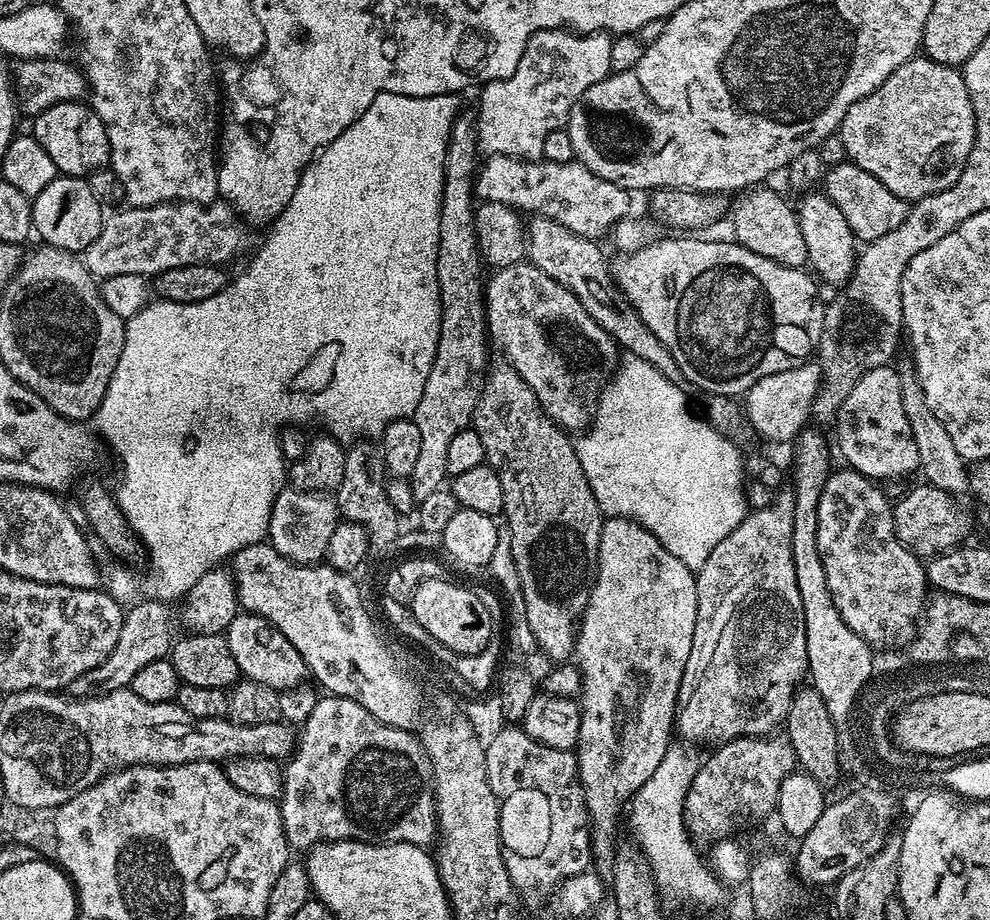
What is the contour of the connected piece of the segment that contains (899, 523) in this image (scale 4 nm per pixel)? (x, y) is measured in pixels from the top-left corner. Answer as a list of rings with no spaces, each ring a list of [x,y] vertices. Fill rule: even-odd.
[[[920,482],[900,501],[895,501],[892,510],[894,530],[907,548],[928,558],[947,552],[949,548],[961,547],[965,543],[964,535],[968,532],[968,516],[956,504],[959,504],[957,497],[951,496],[946,490],[938,490],[930,483]]]

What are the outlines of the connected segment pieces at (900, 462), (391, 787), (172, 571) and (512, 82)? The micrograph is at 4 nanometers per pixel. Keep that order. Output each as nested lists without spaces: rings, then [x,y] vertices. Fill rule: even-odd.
[[[892,366],[875,368],[846,394],[846,402],[840,407],[840,415],[834,421],[836,444],[845,456],[847,467],[860,472],[873,482],[900,480],[919,469],[918,446],[914,446],[914,434],[910,430],[910,418],[906,418],[906,406],[902,406],[900,378]]]
[[[321,695],[310,718],[299,729],[295,749],[282,768],[278,803],[289,849],[311,850],[330,840],[431,845],[438,836],[432,760],[412,735],[409,729],[378,722],[370,710],[350,698]]]
[[[448,93],[446,95],[428,95],[428,96],[412,96],[402,94],[392,94],[392,100],[398,106],[402,106],[403,115],[406,118],[406,126],[398,126],[396,134],[409,132],[416,140],[416,148],[408,148],[408,152],[412,152],[412,156],[408,156],[408,160],[412,160],[412,164],[432,164],[432,172],[368,172],[368,115],[362,114],[356,121],[346,130],[342,130],[342,134],[338,134],[338,138],[334,138],[334,142],[330,142],[330,146],[326,146],[326,150],[317,156],[303,172],[300,173],[300,181],[298,182],[298,190],[294,190],[294,198],[290,198],[290,202],[282,210],[282,214],[277,220],[272,221],[267,229],[268,237],[264,240],[264,245],[256,252],[256,257],[248,264],[248,269],[241,274],[240,277],[233,279],[218,294],[214,294],[210,298],[206,298],[202,302],[194,302],[193,304],[175,304],[169,300],[157,299],[155,302],[149,302],[145,308],[138,314],[134,314],[134,318],[126,321],[124,329],[124,345],[122,346],[122,358],[118,358],[118,366],[114,370],[114,374],[110,378],[110,386],[106,386],[106,394],[102,398],[102,402],[97,406],[94,413],[95,431],[98,433],[99,439],[104,440],[112,447],[114,455],[120,459],[120,472],[124,475],[124,485],[120,489],[115,489],[114,497],[117,506],[121,508],[122,514],[128,520],[129,526],[143,547],[146,549],[146,557],[152,563],[152,577],[149,580],[143,580],[140,576],[135,576],[132,572],[107,572],[102,576],[102,584],[109,596],[120,601],[121,605],[128,606],[133,602],[139,601],[141,597],[151,598],[153,600],[162,600],[165,602],[179,601],[194,586],[194,582],[198,582],[198,578],[202,578],[202,574],[206,574],[209,568],[223,565],[225,561],[241,552],[247,544],[261,543],[267,537],[268,523],[272,514],[272,507],[276,501],[276,496],[282,490],[282,485],[286,480],[286,461],[282,450],[280,449],[280,433],[289,426],[307,425],[307,420],[317,420],[320,424],[325,424],[327,435],[337,438],[345,438],[344,436],[356,436],[352,438],[376,438],[379,437],[389,426],[396,420],[409,419],[415,413],[422,390],[426,386],[426,378],[430,374],[430,366],[436,357],[436,347],[438,346],[438,334],[440,333],[440,287],[438,286],[438,274],[436,273],[436,259],[438,258],[438,234],[440,233],[440,203],[444,197],[443,187],[438,186],[445,180],[445,154],[446,146],[449,142],[450,130],[456,117],[461,113],[460,108],[461,97],[457,93]]]
[[[541,28],[530,38],[514,74],[491,80],[480,92],[480,113],[475,113],[476,140],[485,157],[517,156],[540,160],[546,134],[565,127],[570,110],[590,86],[612,72],[613,37],[607,32],[574,32],[566,28]]]

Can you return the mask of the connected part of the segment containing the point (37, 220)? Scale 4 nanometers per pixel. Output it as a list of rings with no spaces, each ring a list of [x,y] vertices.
[[[57,175],[56,180],[32,200],[32,227],[35,235],[40,235],[44,239],[41,241],[50,248],[83,254],[90,242],[98,238],[105,219],[105,209],[94,198],[87,179],[78,176]]]

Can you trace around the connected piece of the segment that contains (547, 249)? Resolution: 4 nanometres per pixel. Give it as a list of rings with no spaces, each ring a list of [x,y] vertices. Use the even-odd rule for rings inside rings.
[[[533,215],[526,224],[526,256],[542,274],[554,278],[566,290],[570,290],[582,302],[582,310],[610,334],[617,345],[628,356],[642,358],[642,362],[650,362],[654,370],[661,372],[672,384],[680,384],[682,377],[678,362],[674,362],[674,354],[662,346],[658,334],[642,322],[638,310],[624,296],[624,291],[616,285],[610,271],[610,260],[604,257],[601,245],[590,238],[582,238],[574,234],[574,230],[566,230],[558,222],[554,222],[545,216]],[[532,220],[532,221],[531,221]]]

